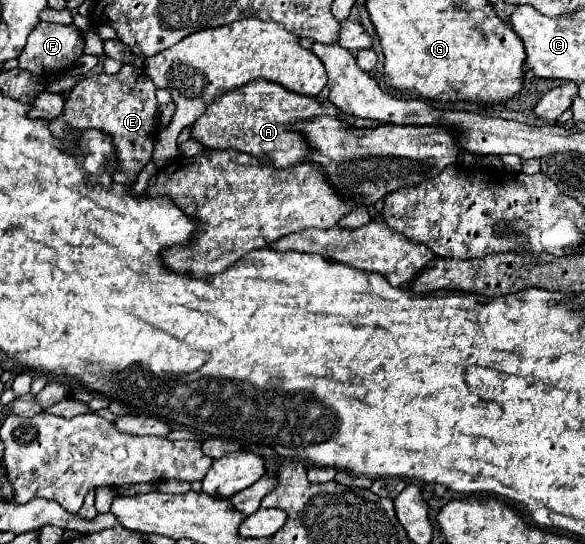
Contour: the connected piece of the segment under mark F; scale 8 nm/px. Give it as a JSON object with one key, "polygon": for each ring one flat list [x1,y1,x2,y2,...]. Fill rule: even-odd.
{"polygon":[[40,21,36,25,36,29,32,31,32,35,28,37,28,43,26,43,22,55,18,57,18,61,20,61,22,69,30,71,36,77,50,75,50,73,64,73,76,63,76,59,80,59,84,55,84,45,86,45,86,41,74,23,56,25,56,23]]}

